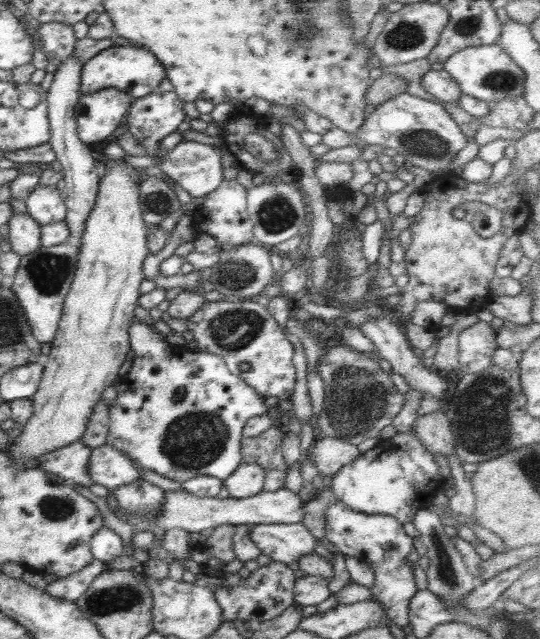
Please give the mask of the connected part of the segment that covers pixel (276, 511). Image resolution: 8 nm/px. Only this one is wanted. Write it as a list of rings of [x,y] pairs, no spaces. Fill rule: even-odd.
[[[283,487],[277,491],[260,491],[257,495],[237,499],[228,496],[224,499],[202,498],[187,490],[166,491],[165,503],[156,517],[156,524],[161,529],[181,528],[191,532],[210,532],[218,525],[257,525],[257,524],[292,524],[302,523],[304,503],[293,491]]]

